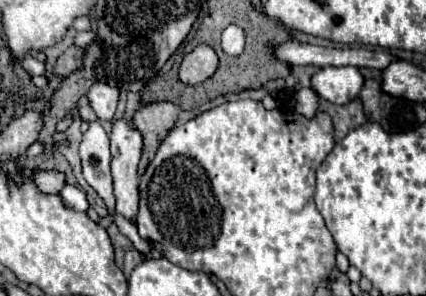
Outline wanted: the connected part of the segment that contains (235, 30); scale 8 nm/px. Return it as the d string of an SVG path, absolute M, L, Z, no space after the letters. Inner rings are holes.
M229 25L229 27L223 31L221 47L223 47L223 51L225 51L227 55L241 55L241 53L243 53L243 47L245 47L243 29L237 27L237 25Z

